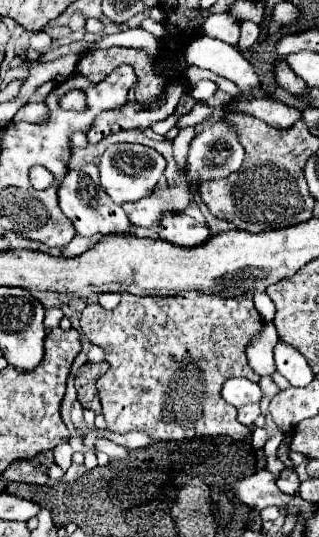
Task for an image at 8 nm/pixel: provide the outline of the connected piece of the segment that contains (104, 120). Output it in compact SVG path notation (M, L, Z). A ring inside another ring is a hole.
M178 83L170 87L166 95L154 107L142 107L142 103L126 103L112 111L102 111L98 119L94 119L90 131L86 131L88 143L98 143L104 137L122 131L122 129L138 129L138 127L150 127L156 121L162 121L170 115L174 115L176 105L180 97L186 93L186 89Z

